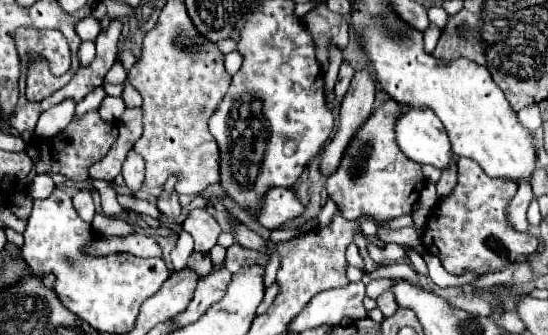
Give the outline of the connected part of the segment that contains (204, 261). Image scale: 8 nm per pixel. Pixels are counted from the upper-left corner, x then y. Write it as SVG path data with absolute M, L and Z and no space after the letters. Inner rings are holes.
M193 252L187 260L187 267L193 269L199 276L205 276L213 271L209 253L203 255Z

